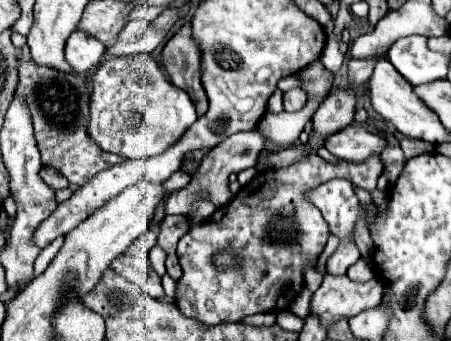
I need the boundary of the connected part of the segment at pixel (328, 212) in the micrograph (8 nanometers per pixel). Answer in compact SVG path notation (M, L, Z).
M330 180L320 184L314 192L310 190L310 202L322 212L330 232L340 238L354 238L356 222L362 216L362 204L348 180Z

